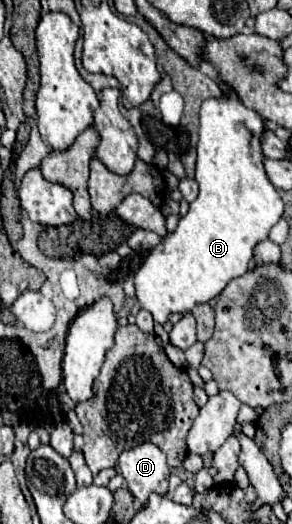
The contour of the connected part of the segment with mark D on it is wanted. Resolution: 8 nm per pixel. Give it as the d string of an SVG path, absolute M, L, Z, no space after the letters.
M147 441L119 455L119 471L125 477L129 491L143 505L151 493L165 495L169 485L169 465L163 451Z

